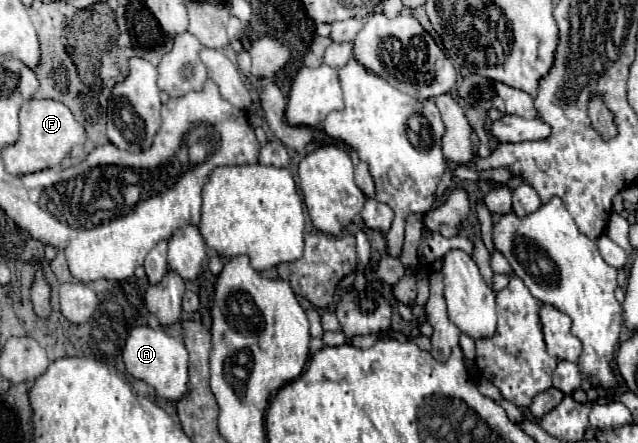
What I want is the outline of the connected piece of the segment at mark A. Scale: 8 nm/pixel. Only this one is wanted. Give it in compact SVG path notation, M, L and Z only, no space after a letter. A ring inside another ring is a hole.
M149 325L135 327L125 343L123 349L123 361L127 367L127 373L133 375L135 379L145 381L151 385L159 397L167 401L179 401L187 393L187 349L183 341L173 339L161 329L151 329Z

